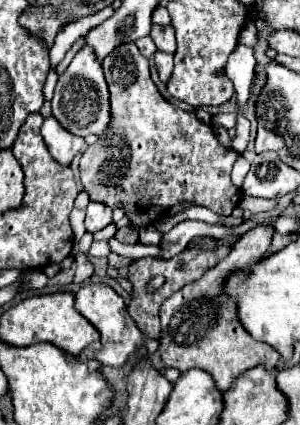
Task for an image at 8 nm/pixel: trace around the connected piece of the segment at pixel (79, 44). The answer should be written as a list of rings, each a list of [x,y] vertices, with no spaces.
[[[84,37],[79,38],[75,44],[71,47],[71,49],[65,55],[65,58],[58,64],[56,70],[58,75],[61,75],[66,68],[71,63],[72,59],[74,58],[75,54],[84,46],[85,39]]]

